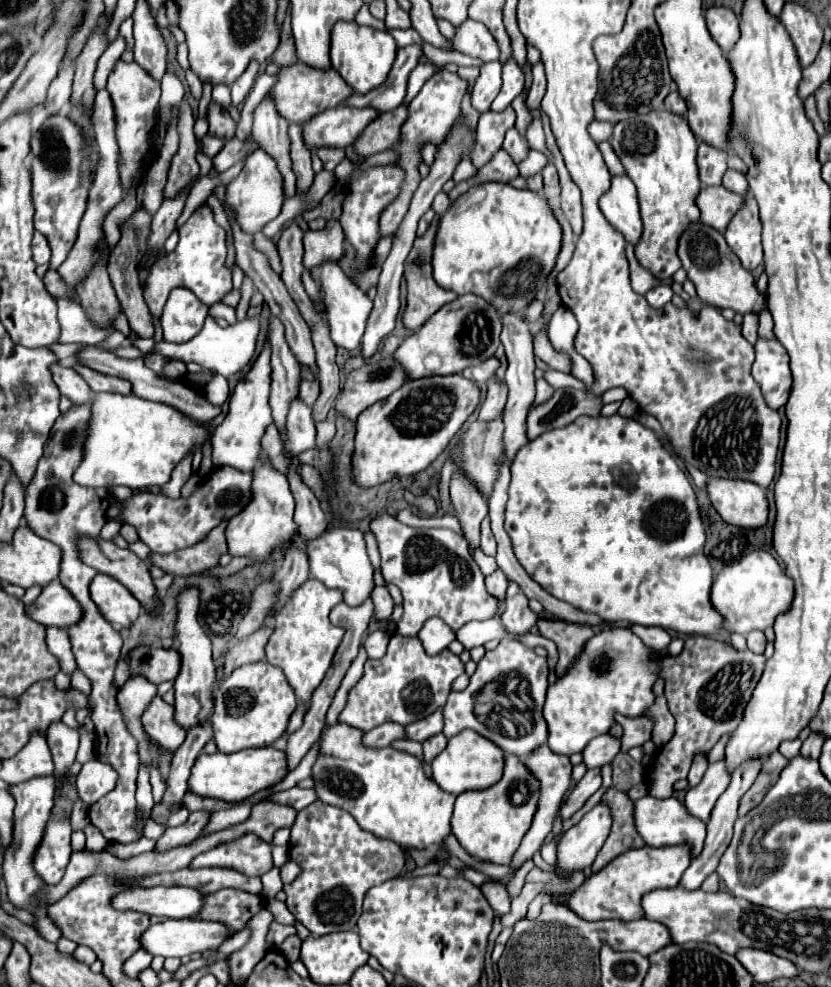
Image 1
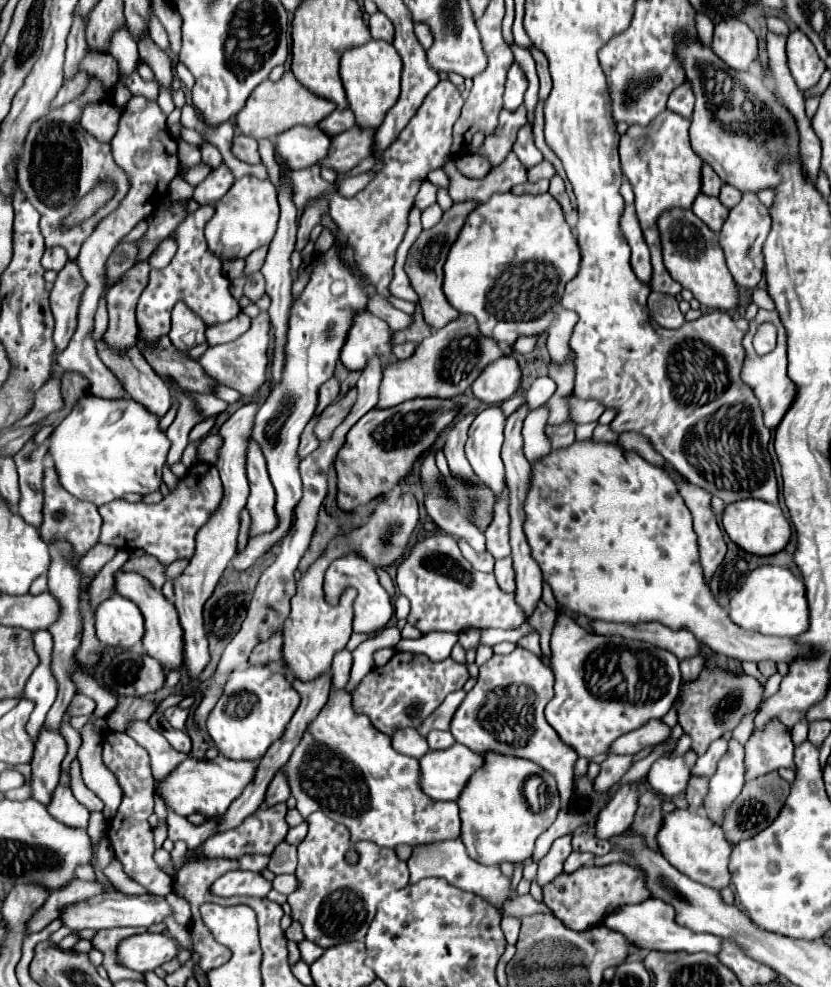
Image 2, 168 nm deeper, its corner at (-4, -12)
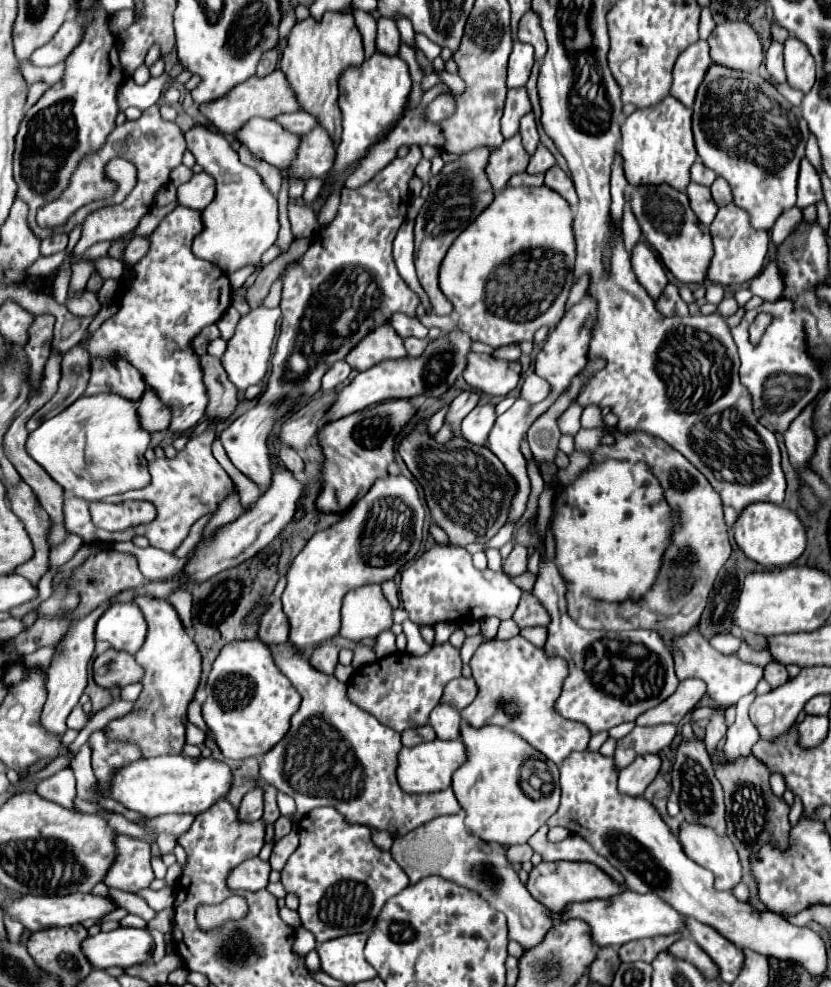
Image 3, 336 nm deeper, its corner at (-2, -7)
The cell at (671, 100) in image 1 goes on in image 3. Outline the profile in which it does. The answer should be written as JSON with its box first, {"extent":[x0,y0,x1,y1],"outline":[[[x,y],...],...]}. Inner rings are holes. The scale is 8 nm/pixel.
{"extent":[671,41,711,107],"outline":[[[697,41],[691,47],[687,47],[673,69],[673,87],[671,95],[679,99],[683,105],[691,107],[695,101],[695,93],[711,67],[711,57],[709,57],[709,45],[707,41]]]}

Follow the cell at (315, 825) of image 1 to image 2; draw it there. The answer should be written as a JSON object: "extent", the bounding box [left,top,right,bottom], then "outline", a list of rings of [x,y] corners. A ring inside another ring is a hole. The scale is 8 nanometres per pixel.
{"extent":[287,812,409,948],"outline":[[[313,812],[307,824],[309,832],[299,844],[299,864],[295,872],[301,886],[287,896],[291,918],[303,926],[305,938],[321,948],[363,940],[377,904],[395,888],[405,888],[409,884],[407,864],[397,858],[393,848],[357,842],[359,862],[357,866],[349,866],[345,862],[345,852],[351,848],[347,828],[329,820],[323,812]]]}

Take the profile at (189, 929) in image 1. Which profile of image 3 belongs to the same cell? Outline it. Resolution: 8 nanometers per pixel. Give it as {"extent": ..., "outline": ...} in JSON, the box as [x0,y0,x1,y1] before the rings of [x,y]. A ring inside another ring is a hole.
{"extent":[81,927,153,969],"outline":[[[117,927],[113,931],[99,931],[97,935],[87,935],[81,943],[81,951],[87,957],[87,961],[95,969],[107,969],[113,965],[119,967],[133,967],[137,963],[143,963],[149,959],[149,951],[153,947],[153,937],[145,929],[131,929],[131,927]]]}

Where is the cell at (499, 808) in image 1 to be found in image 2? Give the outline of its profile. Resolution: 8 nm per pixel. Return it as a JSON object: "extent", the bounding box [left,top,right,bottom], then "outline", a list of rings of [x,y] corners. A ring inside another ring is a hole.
{"extent":[457,754,559,866],"outline":[[[485,754],[485,768],[481,768],[481,772],[475,772],[473,780],[465,786],[465,792],[461,792],[457,804],[461,816],[461,840],[473,860],[497,866],[517,862],[523,864],[527,858],[531,858],[537,836],[555,822],[559,812],[559,794],[555,778],[531,760]],[[531,774],[541,776],[551,794],[549,806],[541,812],[531,812],[529,804],[525,804],[525,798],[521,796],[523,784]]]}

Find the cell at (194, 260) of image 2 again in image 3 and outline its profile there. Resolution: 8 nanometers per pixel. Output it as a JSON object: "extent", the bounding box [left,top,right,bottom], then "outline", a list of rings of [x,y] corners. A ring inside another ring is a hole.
{"extent":[83,207,231,433],"outline":[[[175,207],[159,223],[159,227],[151,235],[147,235],[149,251],[141,261],[133,265],[133,279],[119,297],[117,313],[111,319],[103,321],[103,325],[87,341],[83,341],[83,347],[89,351],[91,359],[121,357],[141,373],[145,385],[153,389],[157,397],[173,411],[173,421],[169,425],[169,431],[173,433],[189,431],[205,417],[207,391],[203,385],[199,355],[191,349],[191,341],[201,333],[203,327],[217,323],[219,317],[231,305],[231,287],[227,275],[219,271],[219,267],[215,267],[213,263],[195,257],[191,251],[191,241],[199,231],[201,231],[201,213],[189,207]]]}

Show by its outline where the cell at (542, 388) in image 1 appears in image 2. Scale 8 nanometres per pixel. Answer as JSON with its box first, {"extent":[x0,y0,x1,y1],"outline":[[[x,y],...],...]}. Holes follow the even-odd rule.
{"extent":[523,406,551,462],"outline":[[[539,406],[529,412],[523,424],[523,440],[525,440],[525,456],[529,462],[535,462],[537,458],[543,458],[549,454],[551,444],[545,434],[545,422],[549,418],[549,412]]]}

